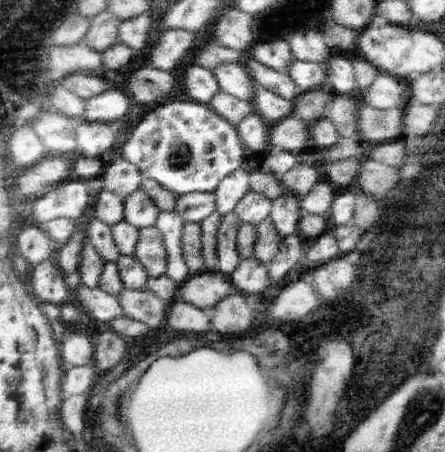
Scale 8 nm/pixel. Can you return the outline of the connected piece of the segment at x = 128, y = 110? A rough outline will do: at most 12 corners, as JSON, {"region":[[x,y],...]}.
{"region":[[124,88],[86,99],[82,120],[98,123],[132,114]]}

